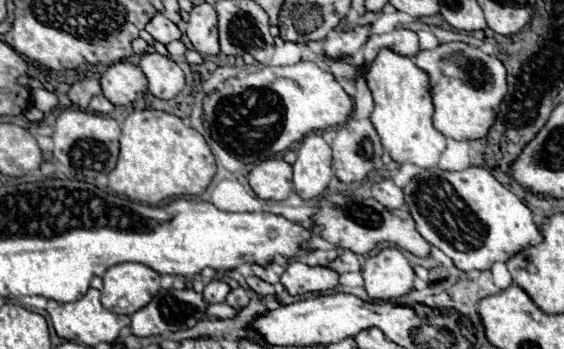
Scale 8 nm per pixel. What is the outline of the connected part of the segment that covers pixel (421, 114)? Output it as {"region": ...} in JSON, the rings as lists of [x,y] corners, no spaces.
{"region":[[[382,48],[374,62],[366,68],[362,64],[356,64],[354,58],[332,58],[326,54],[322,58],[334,76],[344,78],[350,84],[354,84],[358,78],[364,78],[374,98],[370,120],[382,140],[382,146],[388,150],[394,162],[408,160],[420,168],[434,168],[438,164],[438,158],[446,148],[446,138],[432,124],[434,106],[428,72],[420,70],[412,58],[396,54],[390,48]]]}

